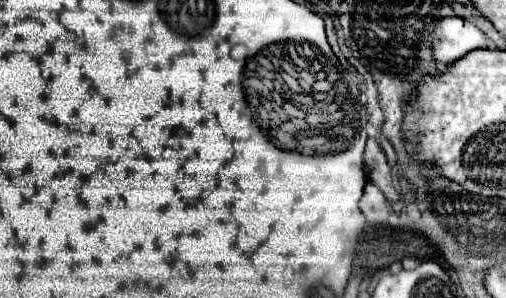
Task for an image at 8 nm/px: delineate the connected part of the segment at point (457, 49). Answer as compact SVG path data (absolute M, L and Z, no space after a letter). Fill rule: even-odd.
M446 18L434 30L434 56L444 64L454 64L480 48L488 48L486 36L468 20Z

